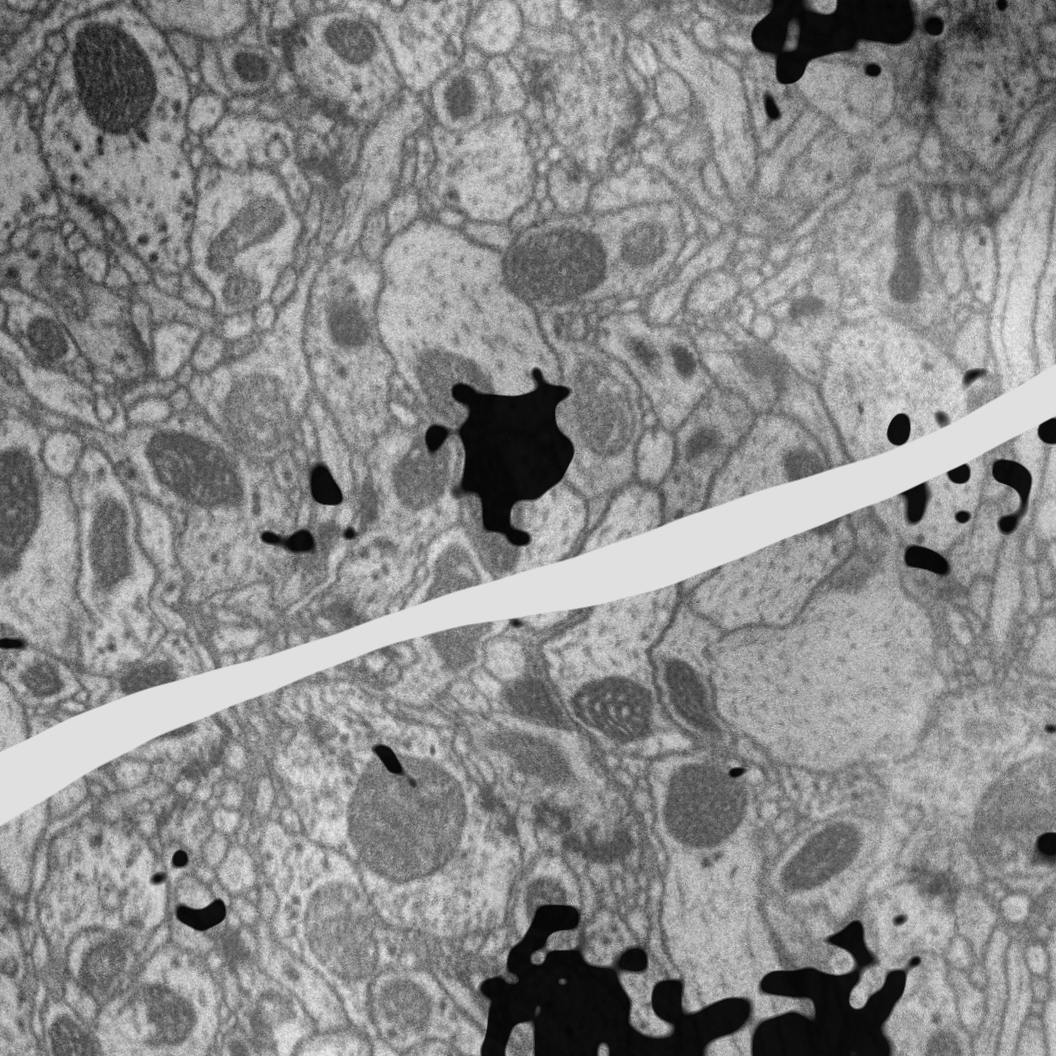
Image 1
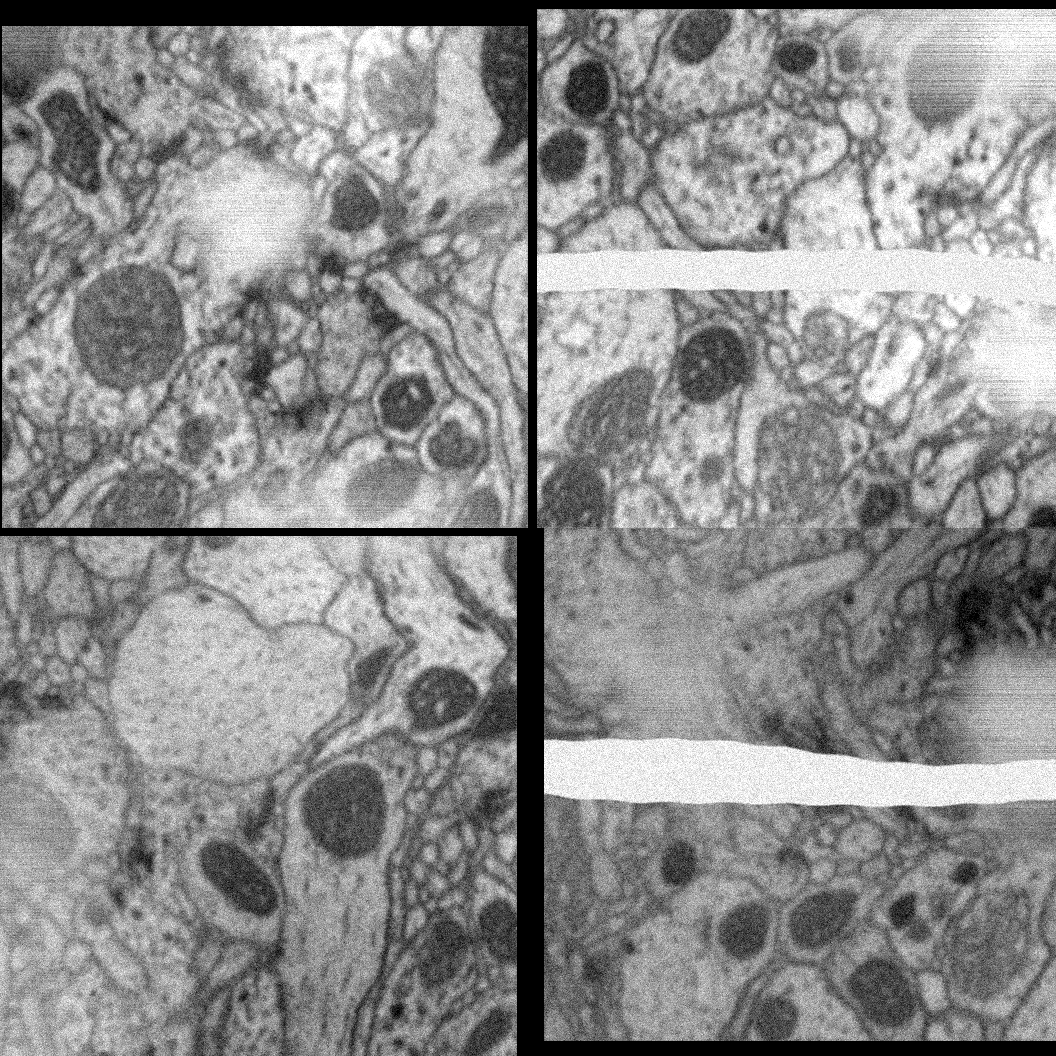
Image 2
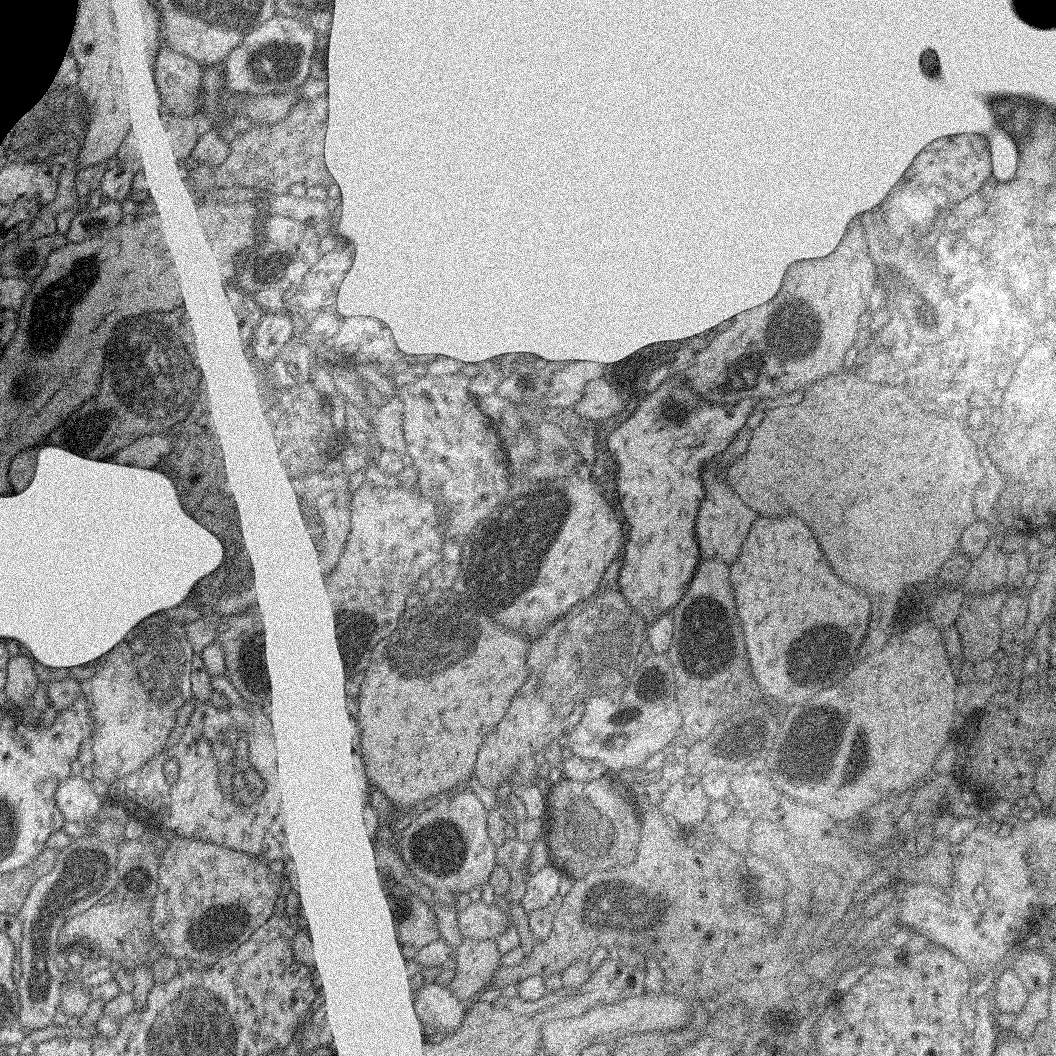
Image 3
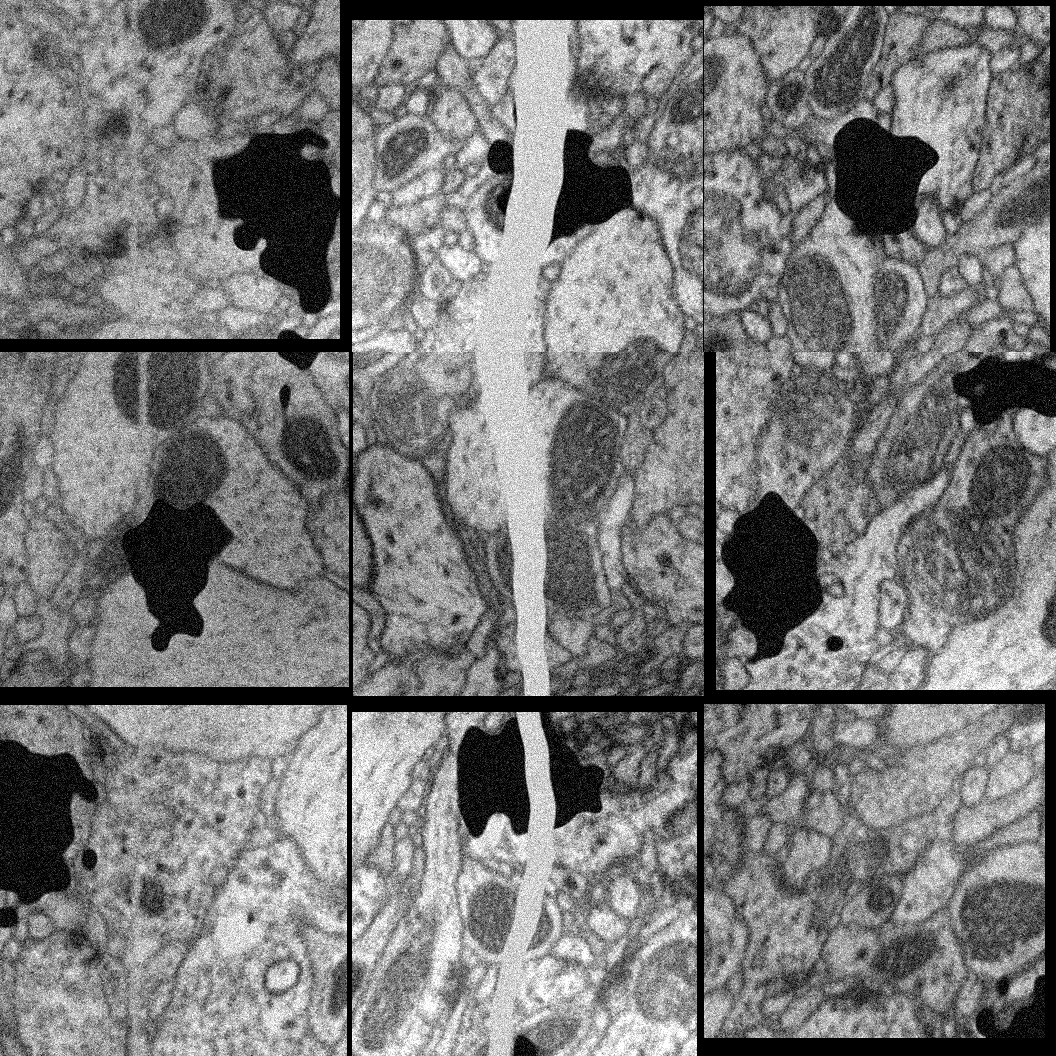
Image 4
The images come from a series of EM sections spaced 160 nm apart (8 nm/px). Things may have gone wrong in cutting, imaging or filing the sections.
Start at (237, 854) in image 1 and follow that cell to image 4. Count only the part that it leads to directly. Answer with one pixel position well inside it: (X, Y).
(809, 852)

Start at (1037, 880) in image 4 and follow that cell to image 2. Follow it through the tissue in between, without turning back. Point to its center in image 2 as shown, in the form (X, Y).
(452, 446)

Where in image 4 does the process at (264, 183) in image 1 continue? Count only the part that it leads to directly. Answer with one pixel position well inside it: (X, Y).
(827, 293)

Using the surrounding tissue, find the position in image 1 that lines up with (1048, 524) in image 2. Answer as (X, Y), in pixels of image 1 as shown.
(7, 472)

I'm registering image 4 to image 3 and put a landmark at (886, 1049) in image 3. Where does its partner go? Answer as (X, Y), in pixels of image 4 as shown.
(13, 112)

